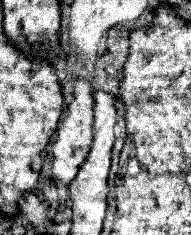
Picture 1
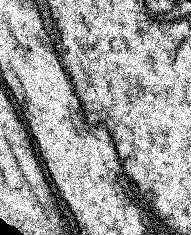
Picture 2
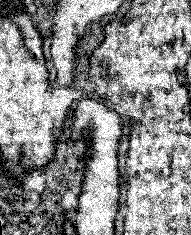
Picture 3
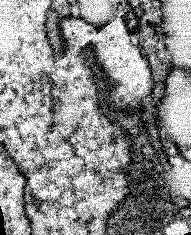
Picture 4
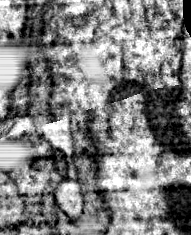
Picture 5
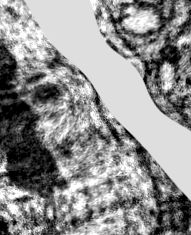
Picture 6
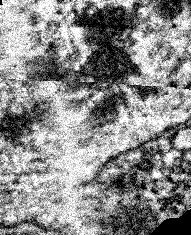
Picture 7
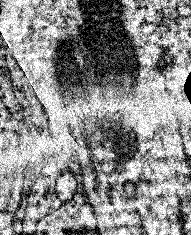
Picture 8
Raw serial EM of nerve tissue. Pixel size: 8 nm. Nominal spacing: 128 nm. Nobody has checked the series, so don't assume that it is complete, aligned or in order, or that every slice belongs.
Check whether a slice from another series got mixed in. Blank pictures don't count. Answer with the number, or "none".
2

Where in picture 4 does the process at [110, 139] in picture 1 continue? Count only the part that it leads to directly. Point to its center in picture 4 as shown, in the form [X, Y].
[125, 65]

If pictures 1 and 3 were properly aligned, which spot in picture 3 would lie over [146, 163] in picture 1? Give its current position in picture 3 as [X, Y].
[159, 169]

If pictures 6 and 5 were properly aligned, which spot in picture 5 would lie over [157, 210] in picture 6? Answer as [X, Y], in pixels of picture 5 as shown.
[33, 21]

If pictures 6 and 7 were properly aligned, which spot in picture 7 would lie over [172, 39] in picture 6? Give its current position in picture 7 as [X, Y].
[169, 162]

